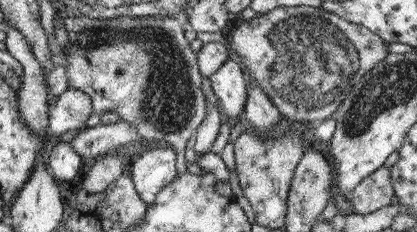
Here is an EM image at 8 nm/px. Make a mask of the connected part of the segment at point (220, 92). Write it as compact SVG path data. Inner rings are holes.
M231 59L225 60L209 77L214 96L218 99L222 111L234 122L241 118L246 98L245 73L240 65Z

